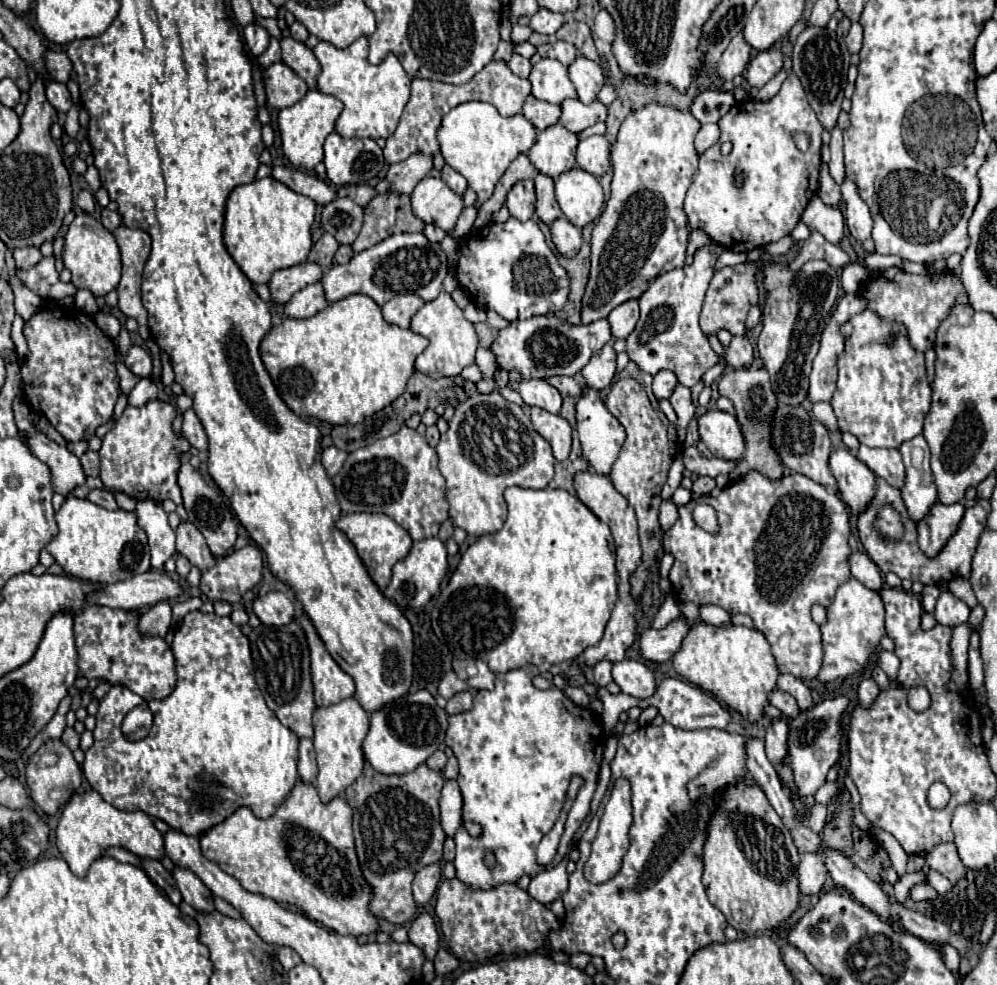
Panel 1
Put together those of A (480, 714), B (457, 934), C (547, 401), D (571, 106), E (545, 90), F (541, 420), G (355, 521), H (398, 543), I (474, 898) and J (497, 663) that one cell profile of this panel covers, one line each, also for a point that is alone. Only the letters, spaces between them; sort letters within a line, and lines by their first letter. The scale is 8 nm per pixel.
A
B I
C
D
E
F
G H
J

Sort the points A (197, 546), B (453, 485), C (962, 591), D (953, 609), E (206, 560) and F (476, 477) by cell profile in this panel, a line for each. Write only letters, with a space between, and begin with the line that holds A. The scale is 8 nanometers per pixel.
A E
B F
C
D

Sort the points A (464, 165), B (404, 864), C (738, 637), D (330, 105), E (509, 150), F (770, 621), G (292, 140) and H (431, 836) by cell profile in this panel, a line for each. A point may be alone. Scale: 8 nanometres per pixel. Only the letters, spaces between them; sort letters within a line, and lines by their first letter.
A E
B H
C
D G
F

